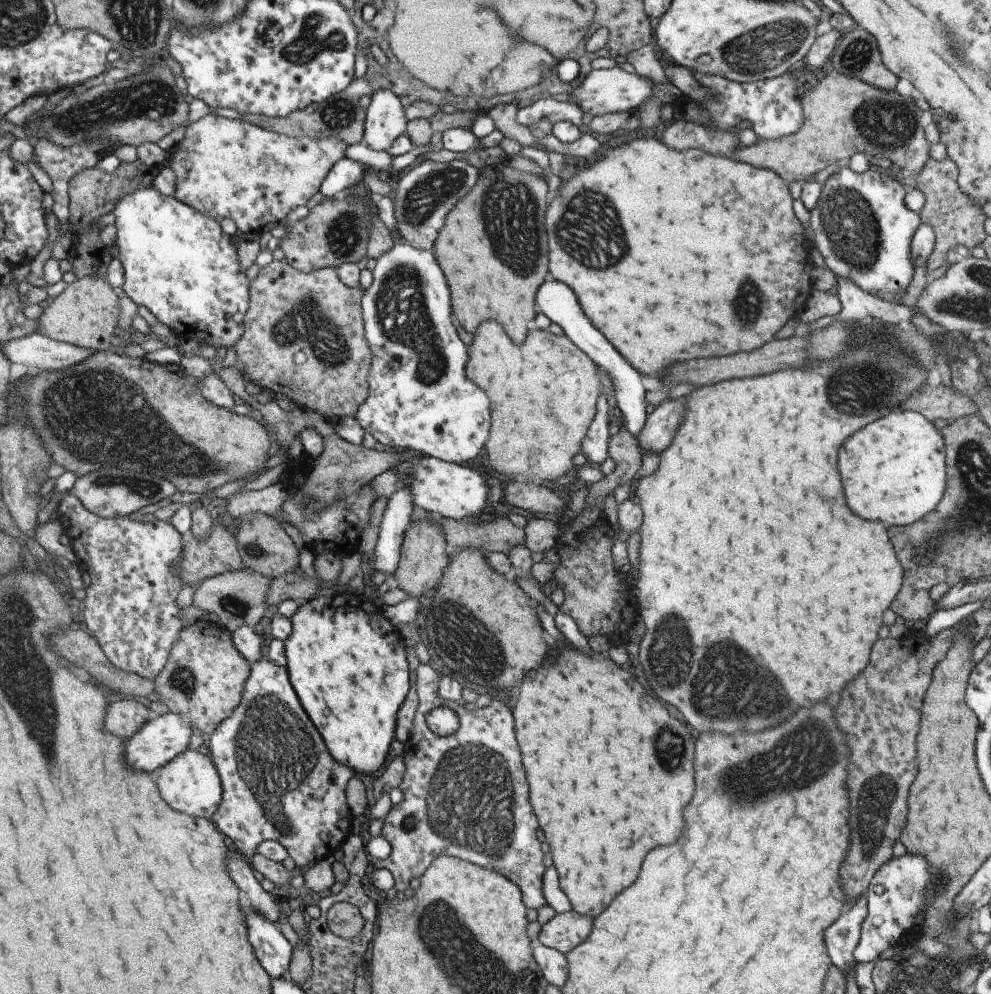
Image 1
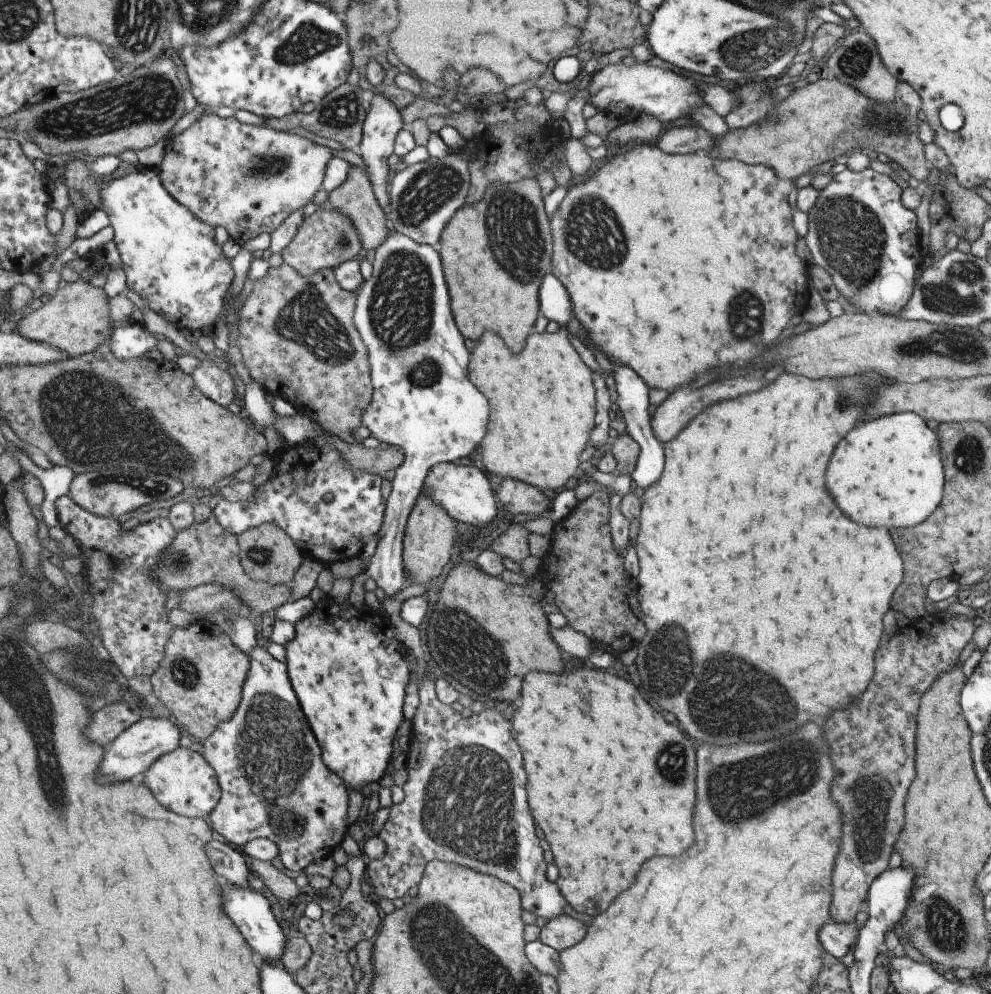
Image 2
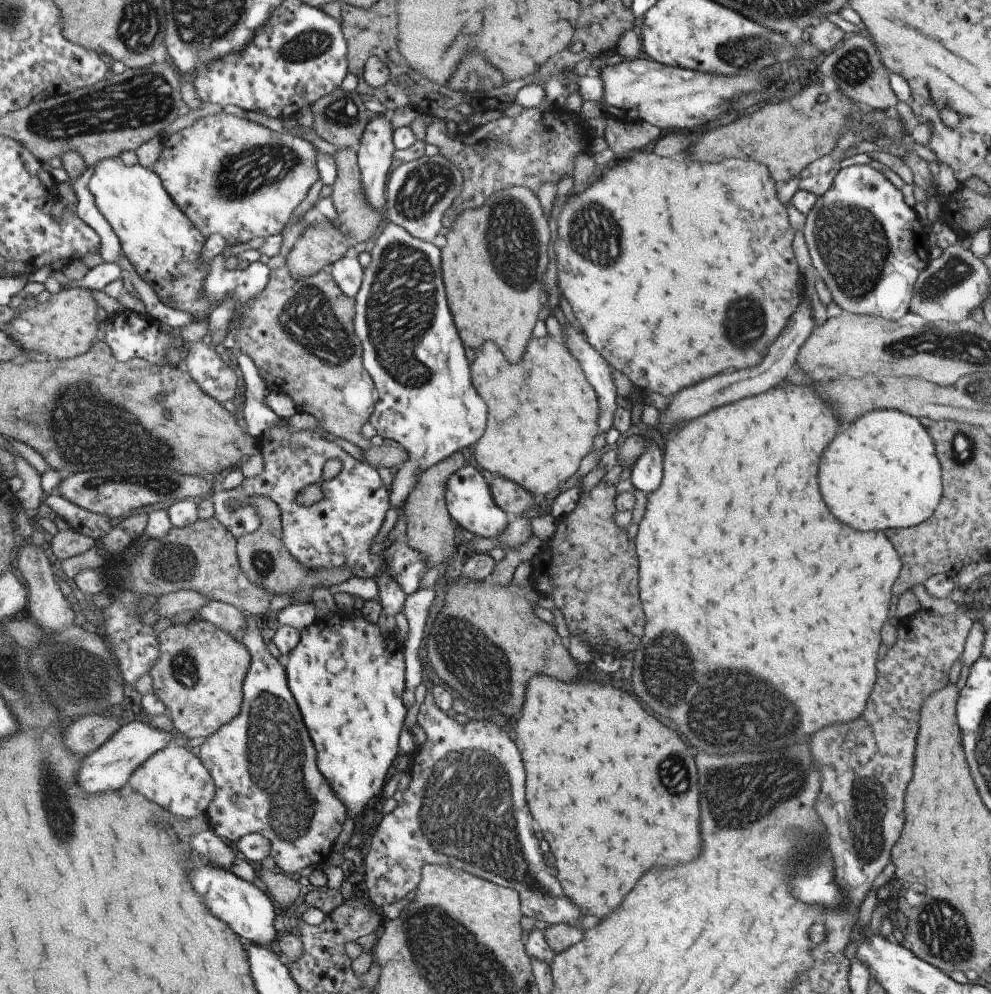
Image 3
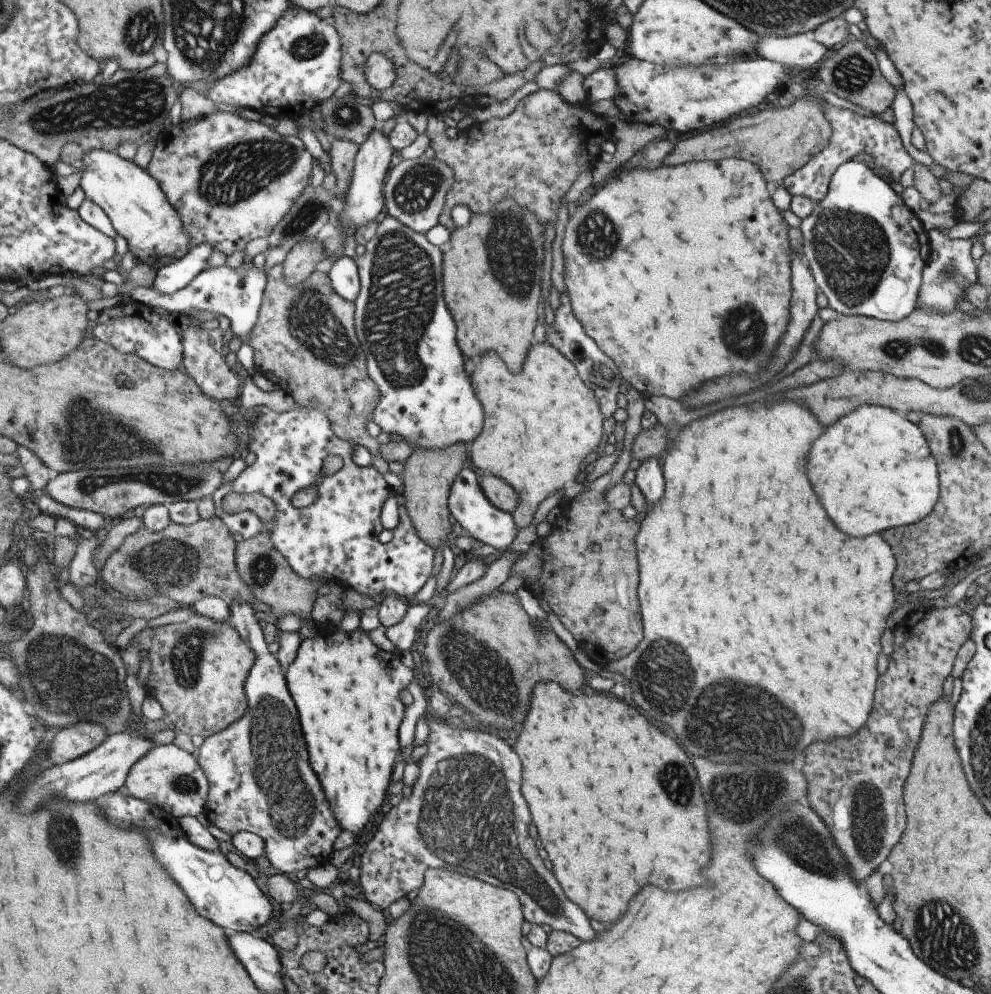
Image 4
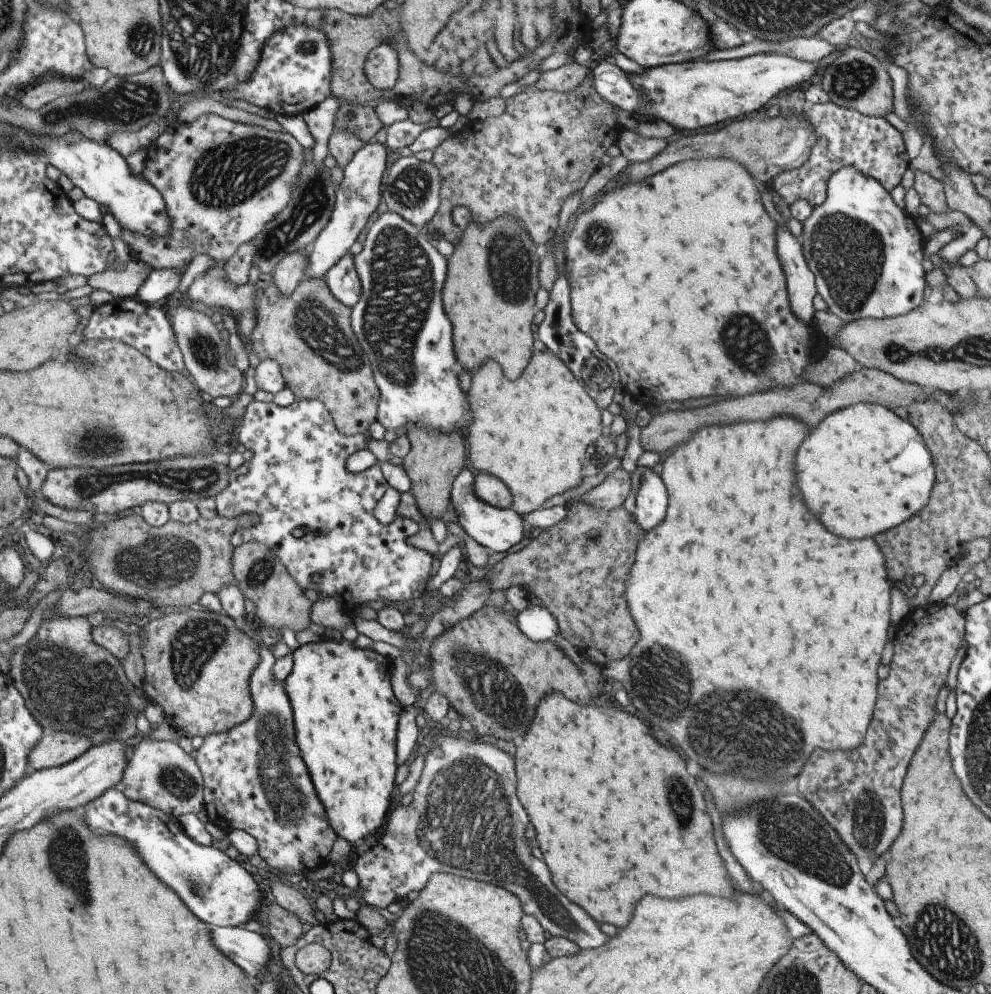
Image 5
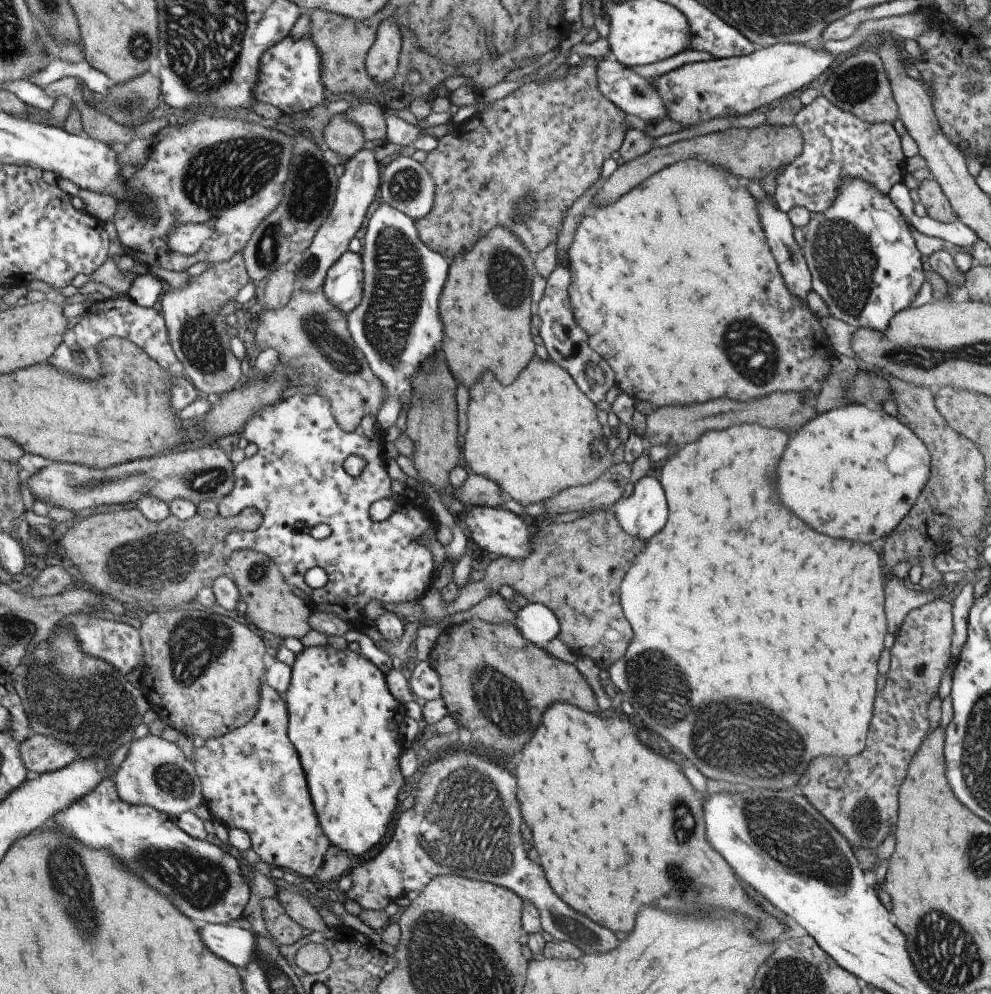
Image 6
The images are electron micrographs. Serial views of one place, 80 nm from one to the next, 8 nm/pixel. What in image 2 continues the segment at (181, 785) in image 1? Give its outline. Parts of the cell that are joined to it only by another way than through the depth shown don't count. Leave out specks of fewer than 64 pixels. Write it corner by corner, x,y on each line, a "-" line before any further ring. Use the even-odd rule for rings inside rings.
185,747
168,752
151,764
145,772
145,786
163,808
191,818
208,816
220,797
220,788
211,765
202,754

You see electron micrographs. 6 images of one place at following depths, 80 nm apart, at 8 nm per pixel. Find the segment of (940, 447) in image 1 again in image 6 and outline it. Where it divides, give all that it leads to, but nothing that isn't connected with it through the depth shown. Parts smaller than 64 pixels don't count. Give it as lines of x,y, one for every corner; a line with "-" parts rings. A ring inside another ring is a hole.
857,403
843,404
832,410
817,414
801,430
797,430
793,434
793,438
789,440
789,444
783,452
783,458
777,466
777,494
779,494
781,502
791,512
795,512
795,516
799,516
805,524
815,528
819,534
827,534
827,536
833,536
833,538
847,538
847,540
853,540
853,542
873,542
875,538
889,534
899,524
899,521
910,511
910,508
918,499
929,476
930,454
927,447
907,425
897,420
896,417
887,415
881,408
867,407

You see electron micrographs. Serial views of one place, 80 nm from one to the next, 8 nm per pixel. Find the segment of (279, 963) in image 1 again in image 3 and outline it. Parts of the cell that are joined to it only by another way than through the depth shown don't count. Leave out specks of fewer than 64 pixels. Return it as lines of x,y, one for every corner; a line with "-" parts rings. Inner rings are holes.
193,860
191,866
193,866
193,870
189,870
191,888
197,894
201,894
209,912
213,916
217,916
219,920
223,920
241,940
245,940
251,945
271,947
277,938
273,924
275,913
273,902
263,891
259,890
255,884
250,884
229,871
210,865
201,866
197,860

